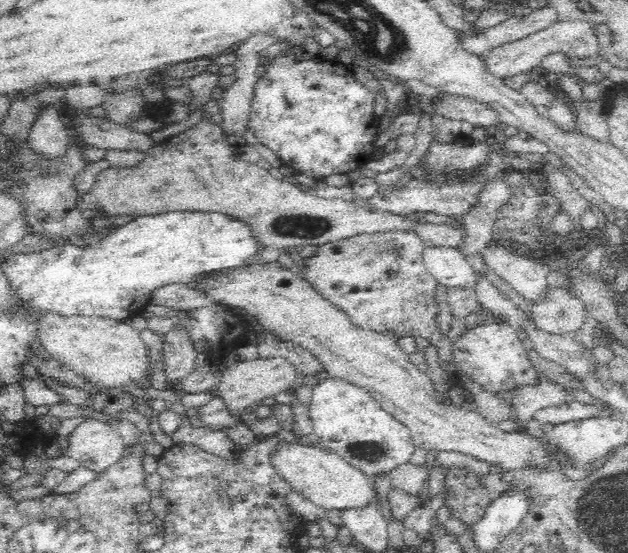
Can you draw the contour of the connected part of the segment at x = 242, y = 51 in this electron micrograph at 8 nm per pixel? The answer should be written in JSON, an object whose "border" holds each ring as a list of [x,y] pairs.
{"border":[[[253,35],[250,39],[247,39],[245,43],[241,43],[235,50],[236,62],[234,63],[236,76],[235,82],[233,82],[227,89],[223,91],[220,102],[220,115],[222,117],[221,127],[226,136],[228,135],[242,135],[246,131],[249,125],[249,114],[251,100],[255,91],[257,77],[257,69],[259,69],[260,56],[259,52],[266,47],[271,47],[278,41],[267,35]]]}

